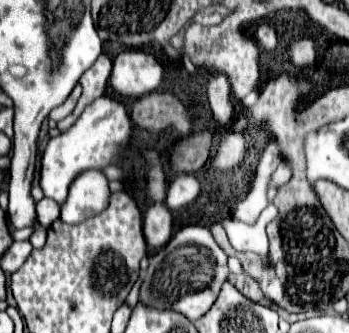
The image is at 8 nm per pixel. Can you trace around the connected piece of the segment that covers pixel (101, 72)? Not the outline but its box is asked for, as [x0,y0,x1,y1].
[58,53,112,131]

